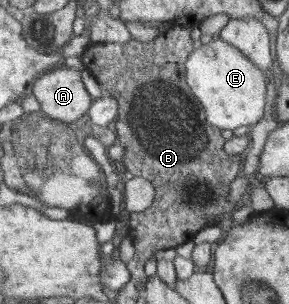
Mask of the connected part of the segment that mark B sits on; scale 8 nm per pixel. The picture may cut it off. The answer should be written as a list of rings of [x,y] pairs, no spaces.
[[[173,25],[171,29],[162,31],[152,42],[109,42],[100,43],[97,41],[93,46],[88,46],[81,53],[81,61],[85,68],[94,75],[102,87],[102,92],[113,96],[120,105],[120,111],[116,119],[118,133],[124,141],[126,149],[126,159],[124,165],[128,171],[134,171],[138,177],[146,177],[154,189],[154,203],[146,211],[130,214],[130,233],[132,234],[133,245],[136,252],[133,258],[127,263],[128,269],[132,271],[132,280],[146,280],[144,273],[146,260],[160,253],[161,247],[176,247],[186,241],[193,241],[200,230],[208,226],[218,224],[228,217],[228,213],[236,207],[237,203],[232,203],[230,197],[230,185],[238,175],[238,169],[242,161],[239,155],[230,155],[224,149],[227,141],[222,137],[222,131],[208,125],[208,139],[206,139],[207,117],[202,105],[193,97],[192,91],[186,82],[186,65],[195,50],[190,35],[190,27],[184,31],[182,26]]]

